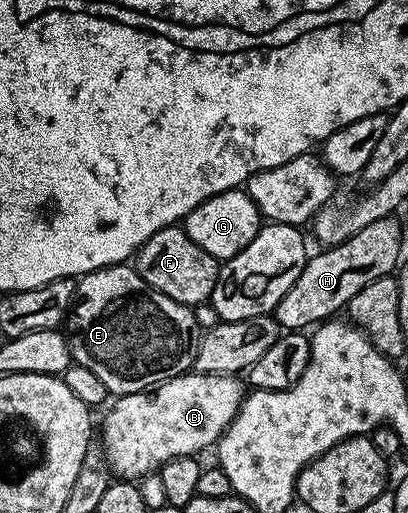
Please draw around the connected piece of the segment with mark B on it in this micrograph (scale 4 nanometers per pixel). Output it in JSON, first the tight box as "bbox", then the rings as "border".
{"bbox":[101,373,245,481],"border":[[[184,373],[178,375],[176,379],[167,379],[161,384],[158,384],[154,389],[148,389],[146,391],[138,391],[132,395],[118,396],[106,408],[107,416],[103,419],[103,447],[101,446],[101,454],[112,474],[112,476],[118,477],[123,481],[138,481],[143,478],[144,475],[149,475],[158,472],[159,468],[164,463],[168,463],[170,459],[176,459],[179,455],[189,455],[192,457],[198,456],[198,451],[203,451],[206,447],[214,448],[218,444],[220,437],[226,431],[228,425],[234,421],[235,415],[239,412],[239,406],[242,405],[245,398],[245,383],[238,374],[233,375],[200,375],[198,373]]]}

